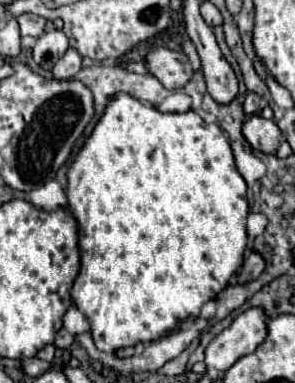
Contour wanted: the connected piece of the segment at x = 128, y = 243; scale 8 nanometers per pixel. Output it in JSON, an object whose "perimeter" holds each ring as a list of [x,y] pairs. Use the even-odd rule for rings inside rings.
{"perimeter":[[[117,92],[111,96],[111,100],[105,106],[105,112],[101,120],[95,124],[91,136],[85,140],[83,148],[75,156],[69,172],[67,172],[67,212],[77,220],[79,224],[79,252],[81,252],[81,272],[75,278],[75,284],[71,288],[71,296],[75,306],[87,316],[91,324],[91,336],[99,350],[103,352],[115,352],[119,348],[135,346],[137,342],[157,340],[163,336],[165,330],[179,326],[179,322],[191,318],[197,318],[203,304],[215,298],[227,284],[229,278],[241,268],[243,264],[243,252],[247,248],[247,232],[245,232],[245,220],[247,220],[247,184],[243,176],[235,168],[233,152],[229,142],[223,138],[223,132],[217,124],[205,124],[203,118],[193,112],[159,112],[157,108],[143,106],[137,98]]]}

